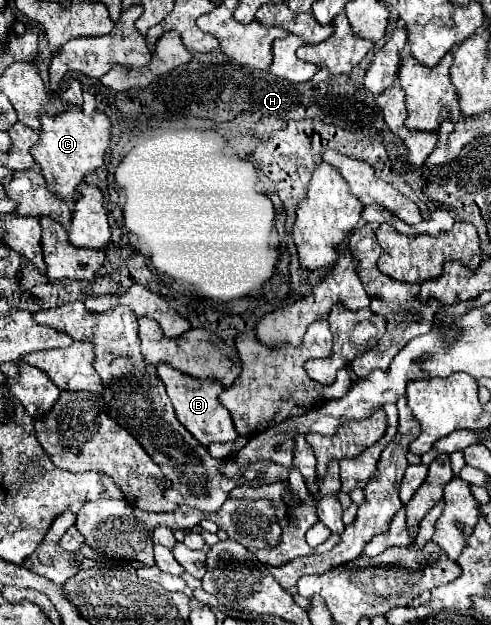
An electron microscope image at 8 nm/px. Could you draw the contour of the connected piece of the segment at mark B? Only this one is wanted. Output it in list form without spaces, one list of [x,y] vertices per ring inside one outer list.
[[[157,364],[157,374],[163,380],[167,388],[167,396],[171,398],[179,422],[205,446],[213,442],[233,442],[237,438],[233,420],[225,406],[219,402],[219,394],[223,390],[223,384],[219,380],[195,380],[193,376],[185,372],[177,372],[171,364]]]

